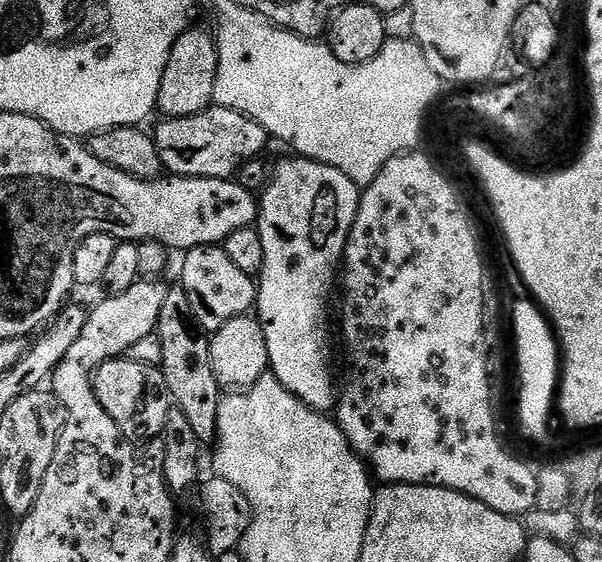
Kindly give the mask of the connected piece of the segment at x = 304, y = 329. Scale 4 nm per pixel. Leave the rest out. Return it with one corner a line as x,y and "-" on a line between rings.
290,158
294,160
282,160
278,165
273,165
270,179
265,188
260,193
258,201
258,218
256,227
260,234
260,242
264,242
264,266
257,277
258,299
256,301
256,318
262,324
264,330
264,342
268,342
268,358
270,359
269,371
279,382
287,388
300,402
304,402
310,408
326,414
335,407
336,404
336,372
330,369
330,340
326,337
326,307
330,304
330,291
335,291
336,281
340,276
340,265
343,263
346,254
346,243
348,234
352,230
352,222
358,213
358,201
360,199
360,189
340,170
336,170
327,164
321,164
315,160
305,158

